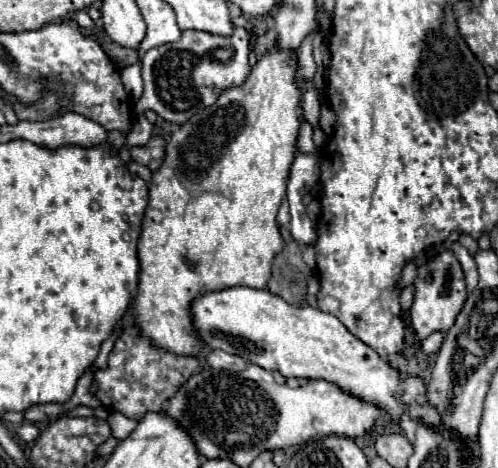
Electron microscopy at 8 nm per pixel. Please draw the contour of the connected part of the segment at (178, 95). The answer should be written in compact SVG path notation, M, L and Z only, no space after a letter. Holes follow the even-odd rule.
M237 27L231 37L219 37L205 31L183 31L183 37L173 45L161 45L149 49L141 59L145 91L143 97L135 103L139 123L133 123L131 131L127 133L125 145L135 147L147 143L149 121L143 115L145 109L155 111L165 121L185 123L193 115L211 107L225 89L243 85L251 71L247 55L249 55L249 31L241 27ZM209 51L225 51L225 63L223 57L221 59L219 55L213 57Z

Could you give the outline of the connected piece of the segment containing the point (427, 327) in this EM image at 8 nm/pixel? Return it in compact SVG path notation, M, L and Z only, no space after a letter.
M445 249L437 255L433 255L429 261L421 263L417 267L417 277L413 281L413 287L415 287L415 295L413 295L413 305L409 309L409 319L411 319L411 327L415 331L415 339L421 341L435 331L447 333L453 327L453 323L467 299L465 275L463 275L463 269L461 269L457 257L453 255L453 251Z

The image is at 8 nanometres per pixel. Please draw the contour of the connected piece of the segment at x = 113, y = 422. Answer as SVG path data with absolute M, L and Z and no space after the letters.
M111 413L111 415L109 415L109 425L111 425L111 429L113 429L113 437L115 437L117 441L121 441L121 439L125 439L125 437L135 429L137 421L125 417L123 413Z

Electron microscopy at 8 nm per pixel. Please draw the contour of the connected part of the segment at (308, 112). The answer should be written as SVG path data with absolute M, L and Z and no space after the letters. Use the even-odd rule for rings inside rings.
M309 91L303 97L303 115L311 125L319 125L319 97L317 97L317 93ZM311 95L315 95L315 97L311 97Z

